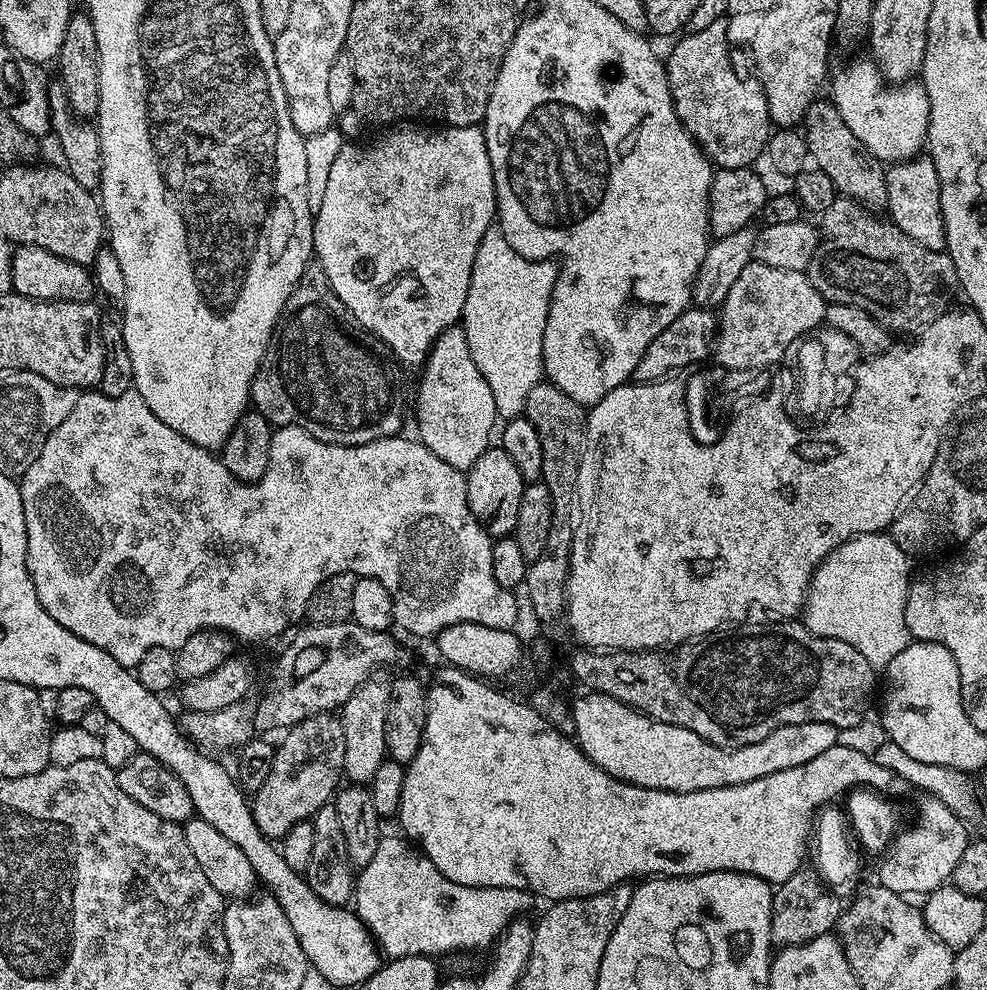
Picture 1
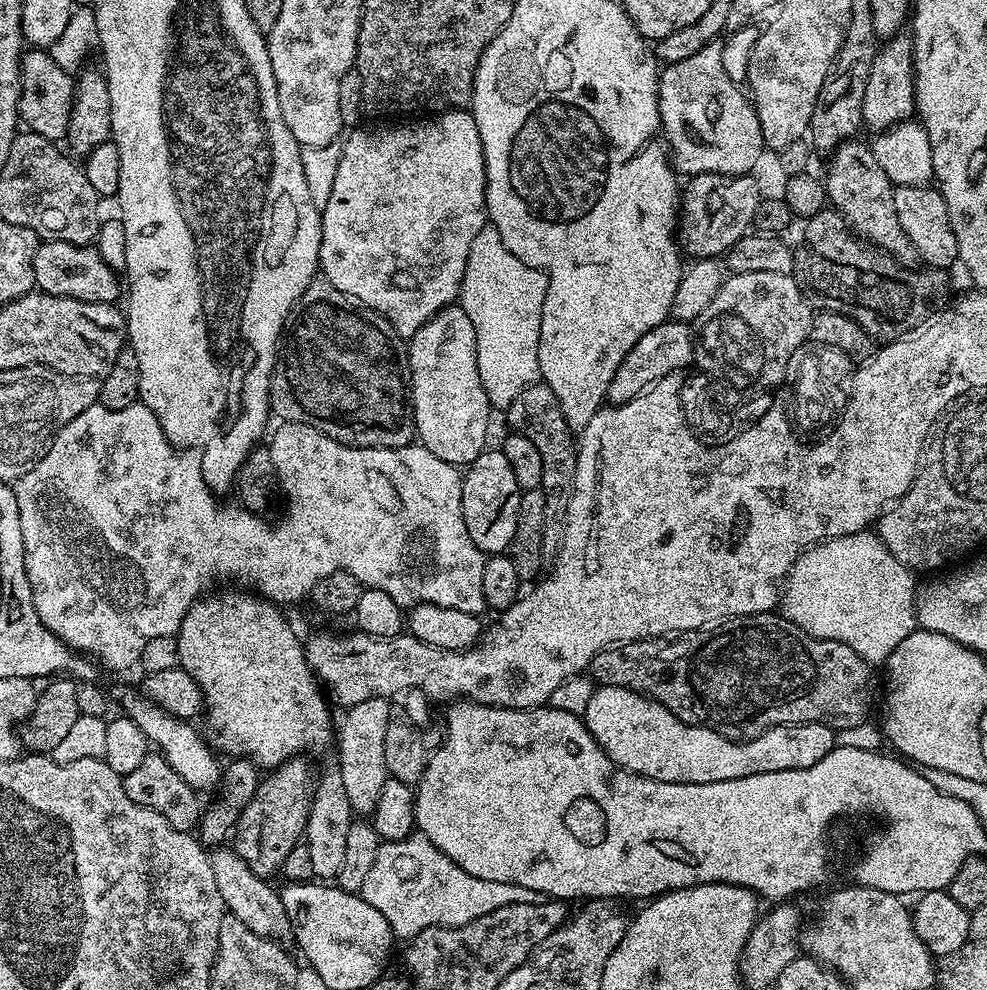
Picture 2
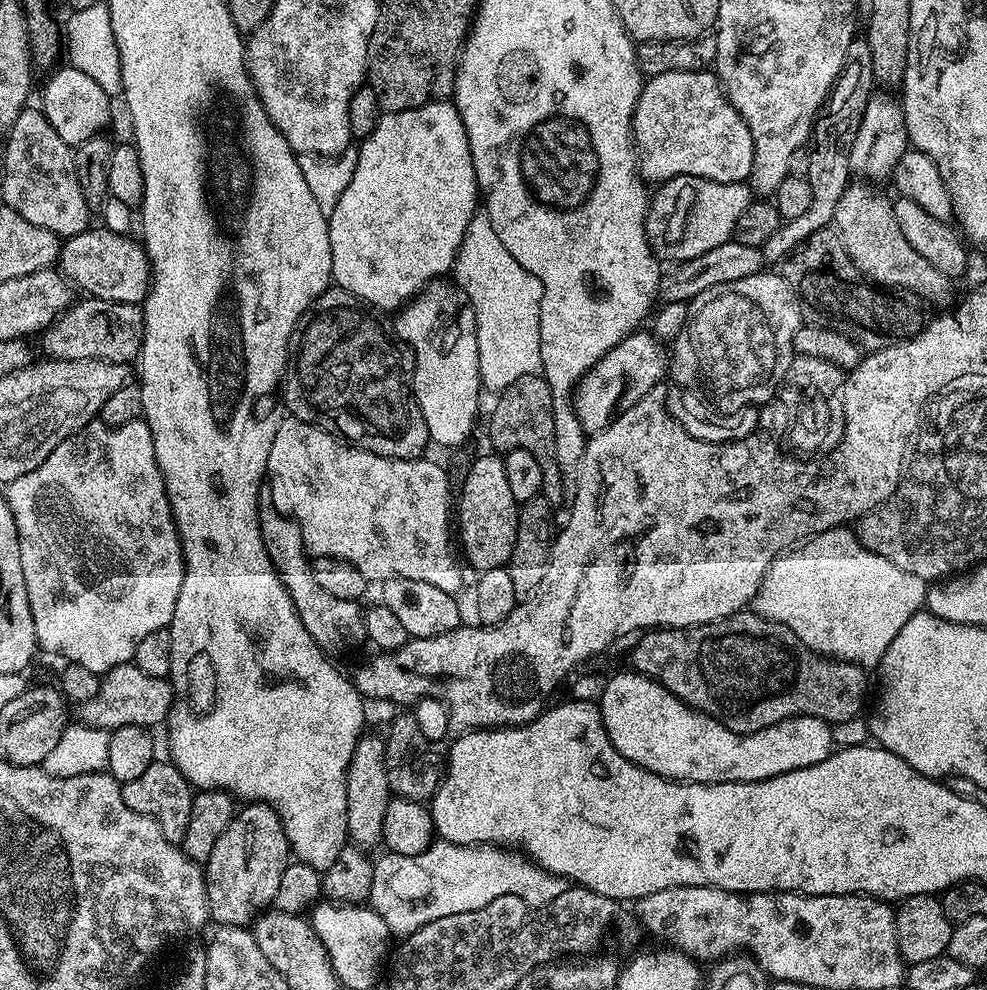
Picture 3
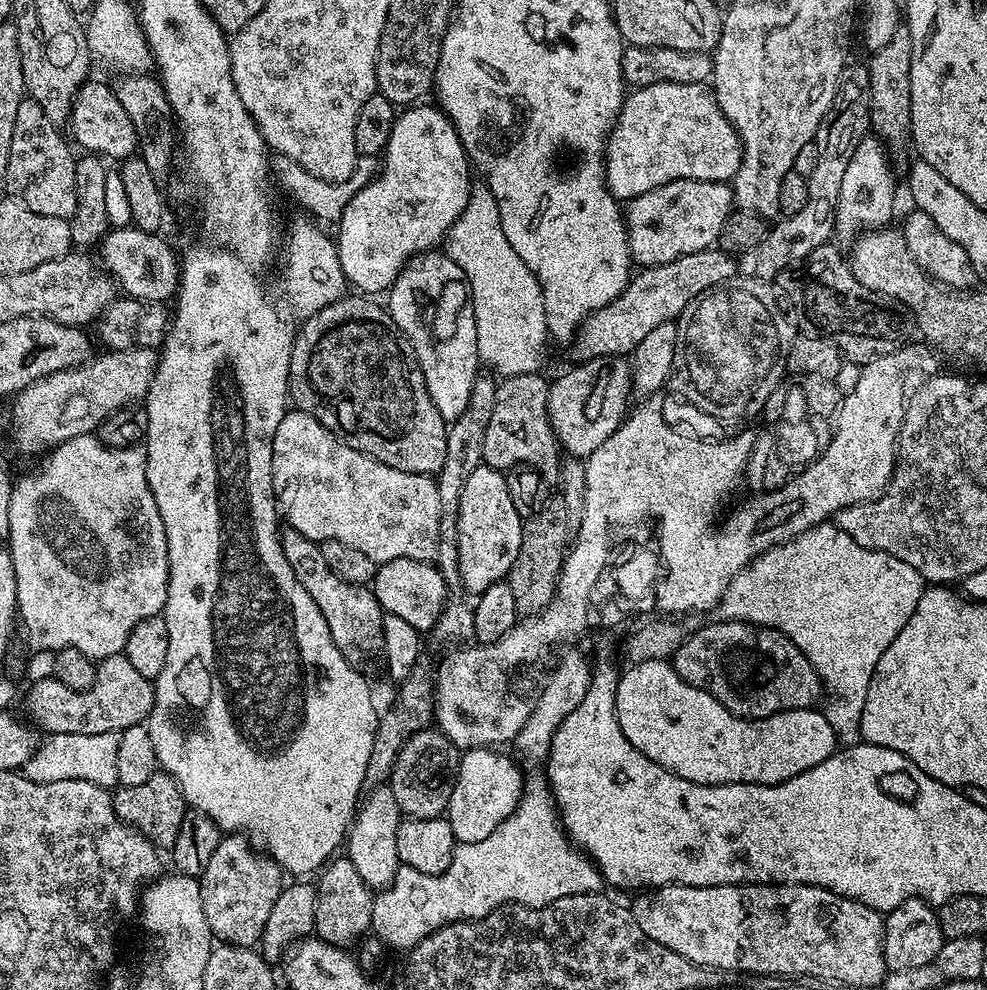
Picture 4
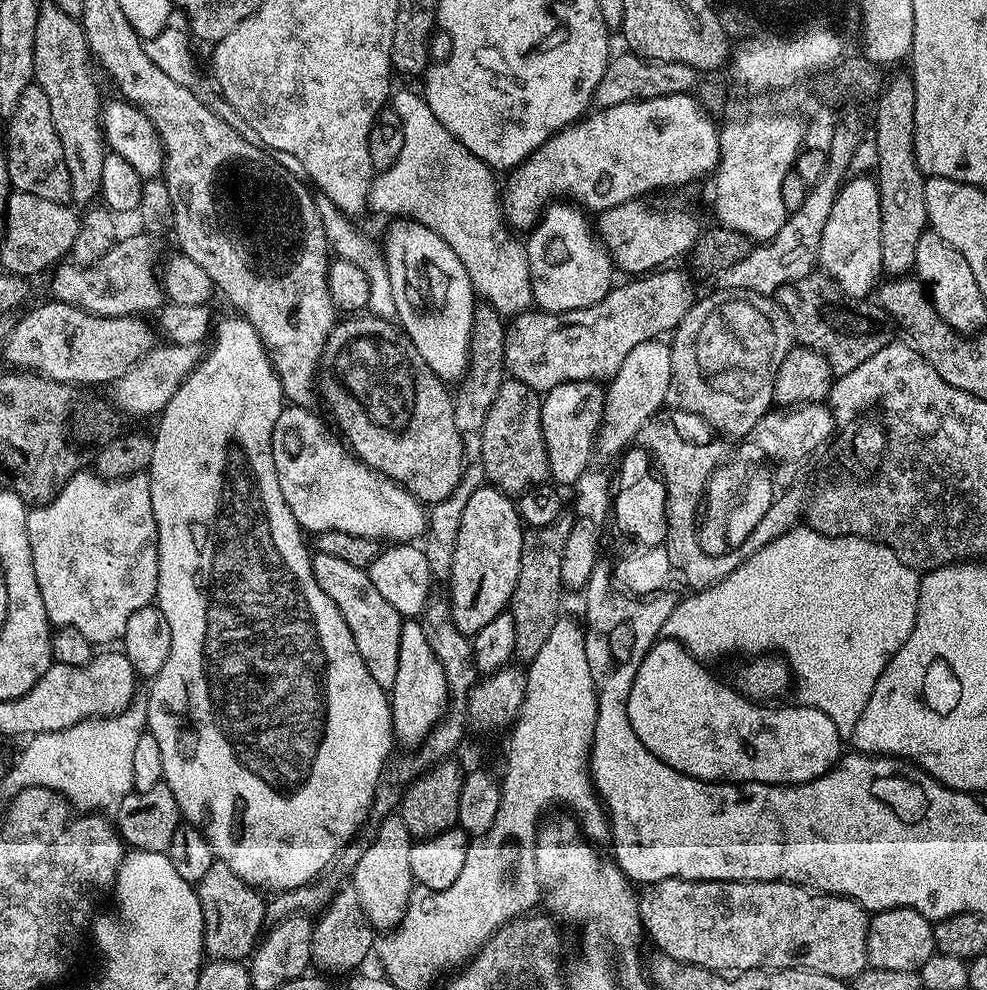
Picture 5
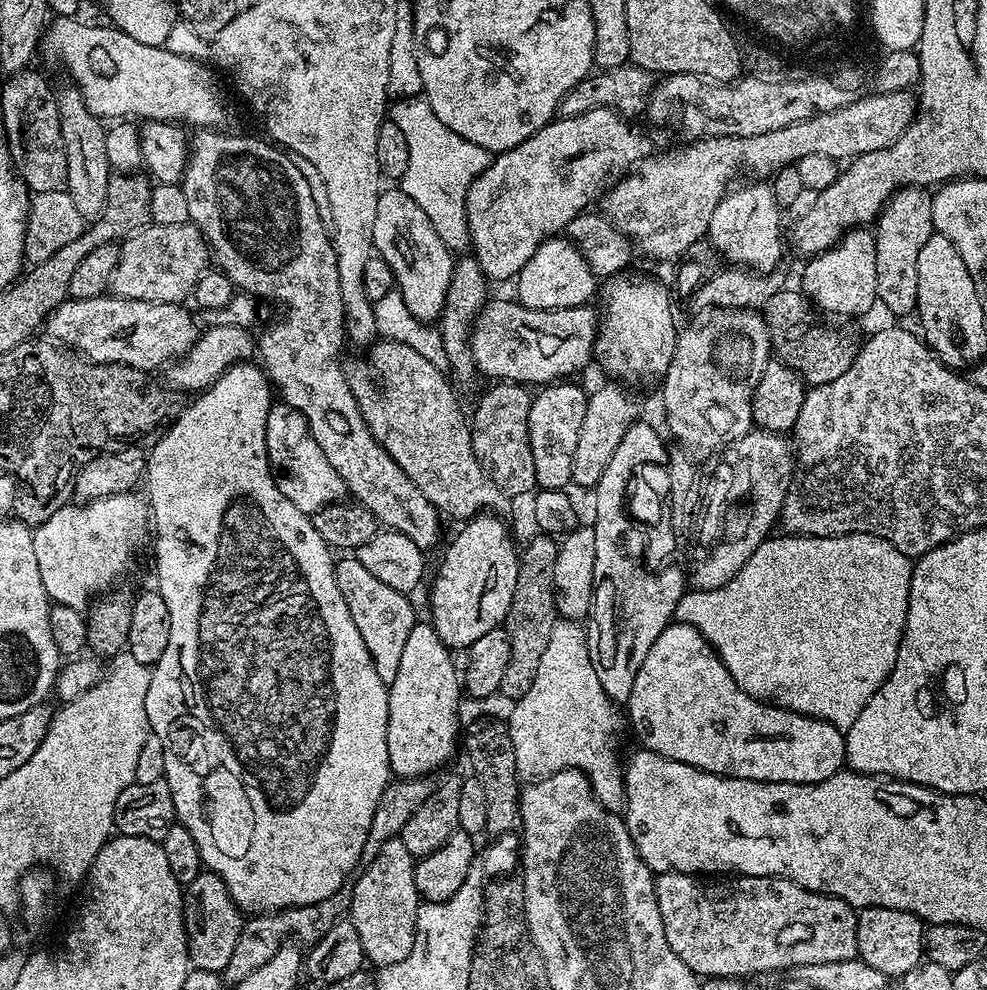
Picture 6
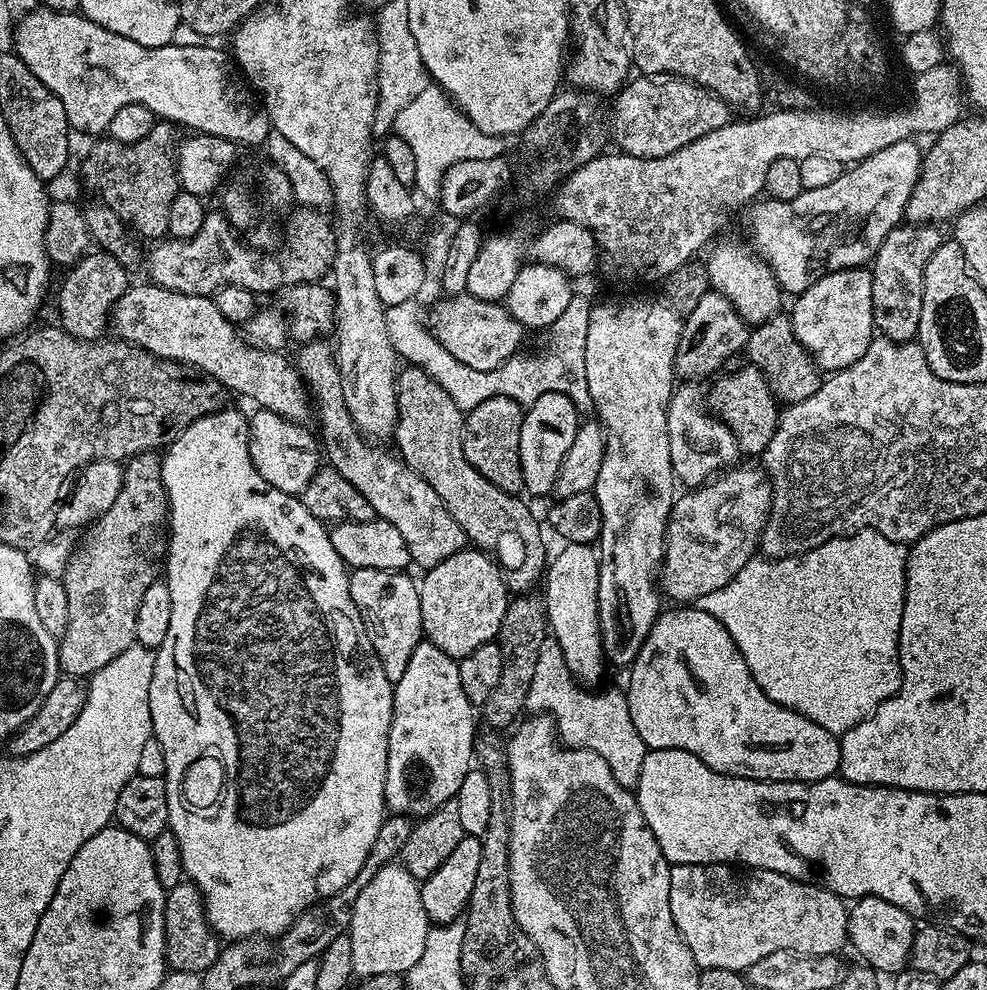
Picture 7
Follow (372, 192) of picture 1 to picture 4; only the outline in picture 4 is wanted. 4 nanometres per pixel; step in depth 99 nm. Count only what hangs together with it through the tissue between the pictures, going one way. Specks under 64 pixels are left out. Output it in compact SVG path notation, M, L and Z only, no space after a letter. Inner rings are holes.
M428 102L405 107L397 115L390 130L390 142L382 153L383 160L384 169L361 192L351 193L338 221L340 233L335 233L334 236L338 258L342 262L343 279L347 283L349 280L356 287L353 289L364 294L387 293L413 256L435 249L439 245L436 243L439 240L441 243L447 237L448 231L462 214L468 201L468 193L474 187L473 181L468 181L470 161L464 153L456 128L443 110L436 106L431 108Z

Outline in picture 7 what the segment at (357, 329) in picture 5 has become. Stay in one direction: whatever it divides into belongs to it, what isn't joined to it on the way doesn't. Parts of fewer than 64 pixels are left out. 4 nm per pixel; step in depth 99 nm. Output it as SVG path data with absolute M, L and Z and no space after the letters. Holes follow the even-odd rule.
M401 367L396 387L398 419L394 448L400 459L434 486L434 494L442 498L450 518L462 526L465 537L481 552L494 557L504 573L509 593L531 593L535 589L532 587L541 583L550 560L535 514L520 501L519 495L504 492L470 466L464 457L465 413L430 374L418 367Z

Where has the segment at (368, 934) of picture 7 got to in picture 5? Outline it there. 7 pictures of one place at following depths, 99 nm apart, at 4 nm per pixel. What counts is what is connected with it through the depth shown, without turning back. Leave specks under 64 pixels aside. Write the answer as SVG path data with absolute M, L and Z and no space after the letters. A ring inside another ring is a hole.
M389 814L379 821L372 841L363 845L350 885L357 892L365 917L376 930L391 930L400 923L408 908L414 881L410 874L410 850L414 838L406 830L399 814Z

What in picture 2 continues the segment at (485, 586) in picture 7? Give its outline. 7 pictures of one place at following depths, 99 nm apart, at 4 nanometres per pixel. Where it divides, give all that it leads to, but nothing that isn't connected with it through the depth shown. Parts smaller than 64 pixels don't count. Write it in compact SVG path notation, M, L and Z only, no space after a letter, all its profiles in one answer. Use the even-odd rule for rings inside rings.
M485 450L463 469L462 518L474 546L478 546L480 552L504 554L511 549L514 530L518 526L521 491L518 478L514 478L514 469L503 450Z

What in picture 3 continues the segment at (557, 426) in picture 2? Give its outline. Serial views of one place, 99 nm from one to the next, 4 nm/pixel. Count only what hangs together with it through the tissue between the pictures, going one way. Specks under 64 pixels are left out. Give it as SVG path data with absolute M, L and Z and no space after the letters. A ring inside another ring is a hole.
M537 374L518 378L514 386L495 397L496 405L492 408L492 417L488 420L488 436L496 450L521 448L530 450L542 466L542 494L553 506L565 503L564 484L566 477L560 473L558 458L554 458L554 414L552 413L552 391L543 375Z

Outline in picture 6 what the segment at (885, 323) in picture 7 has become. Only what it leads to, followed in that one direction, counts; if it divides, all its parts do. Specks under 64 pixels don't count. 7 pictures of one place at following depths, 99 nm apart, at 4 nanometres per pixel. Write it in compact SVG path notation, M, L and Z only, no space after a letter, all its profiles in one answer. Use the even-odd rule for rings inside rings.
M924 186L896 189L888 203L880 209L874 224L876 253L878 254L878 286L876 300L884 303L888 312L896 316L912 316L918 298L918 254L934 235L932 226L932 192Z

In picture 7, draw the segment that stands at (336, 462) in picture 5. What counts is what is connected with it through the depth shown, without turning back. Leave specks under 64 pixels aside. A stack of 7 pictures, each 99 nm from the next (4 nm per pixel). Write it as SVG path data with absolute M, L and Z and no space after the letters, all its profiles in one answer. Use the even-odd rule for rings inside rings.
M256 410L253 413L248 422L248 445L250 446L250 458L254 462L258 474L262 474L262 478L266 478L266 482L270 482L270 486L291 496L299 496L306 490L310 478L314 478L314 474L322 467L322 452L318 447L317 437L313 433L311 436L305 425L290 422L274 412Z

